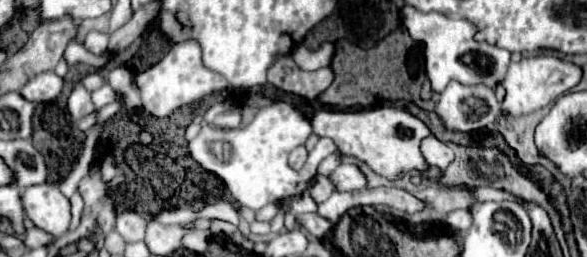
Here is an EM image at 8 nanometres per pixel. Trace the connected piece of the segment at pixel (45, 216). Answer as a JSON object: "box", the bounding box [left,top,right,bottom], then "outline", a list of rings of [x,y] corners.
{"box":[22,184,70,238],"outline":[[[38,184],[22,190],[26,216],[44,232],[60,238],[70,226],[70,200],[54,184]]]}

